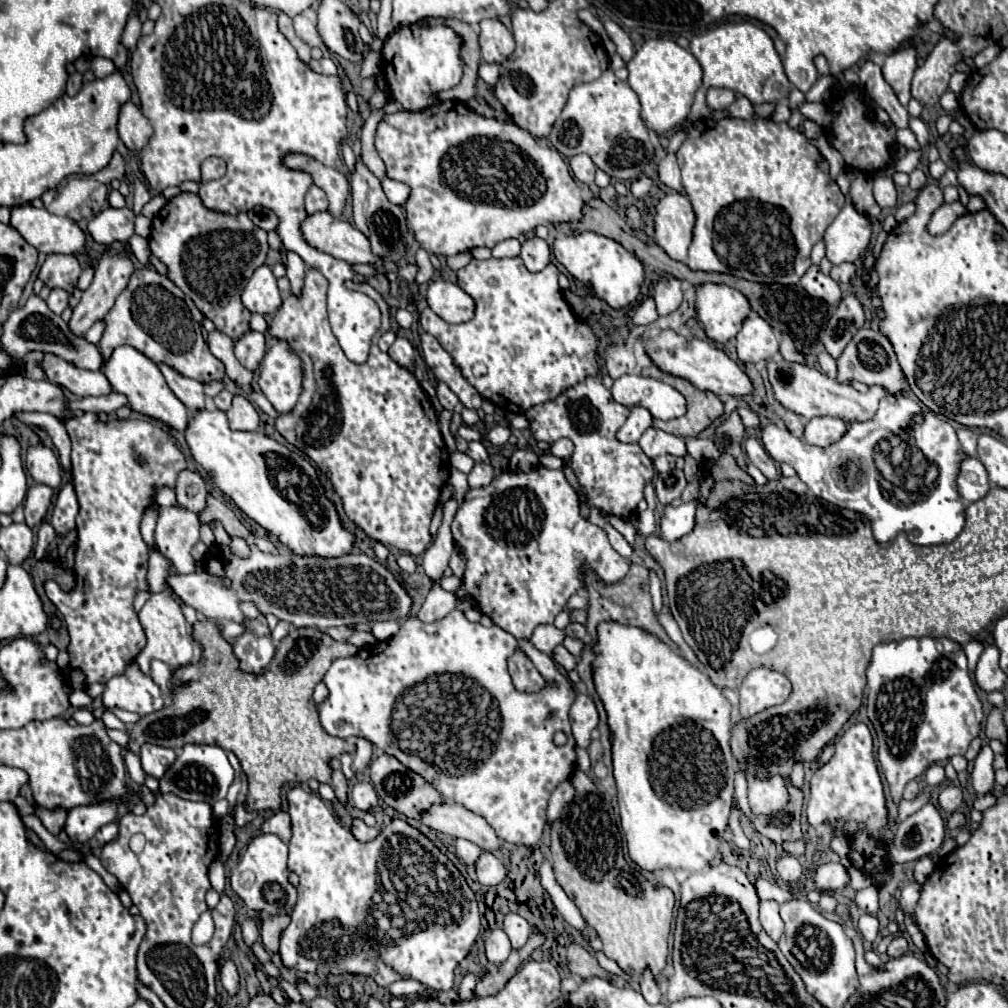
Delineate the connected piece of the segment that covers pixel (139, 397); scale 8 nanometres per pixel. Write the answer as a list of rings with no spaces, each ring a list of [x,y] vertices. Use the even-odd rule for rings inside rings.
[[[121,347],[121,349],[115,349],[111,353],[111,357],[103,363],[103,375],[109,379],[111,387],[115,393],[123,393],[127,395],[129,403],[131,403],[131,409],[137,411],[137,413],[143,413],[143,415],[149,415],[153,419],[159,419],[163,423],[167,423],[169,427],[177,429],[177,431],[185,431],[187,427],[187,421],[189,421],[189,415],[187,415],[187,409],[185,405],[171,393],[171,389],[167,387],[159,367],[149,359],[145,357],[143,353],[139,353],[137,349],[133,347]]]

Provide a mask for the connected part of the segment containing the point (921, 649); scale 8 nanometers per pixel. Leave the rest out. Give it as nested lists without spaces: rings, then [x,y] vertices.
[[[911,637],[893,643],[881,643],[873,649],[873,659],[867,667],[867,717],[871,719],[879,739],[879,763],[889,783],[893,803],[903,799],[905,785],[921,777],[929,765],[947,761],[953,755],[965,755],[969,743],[979,737],[983,723],[983,705],[969,677],[967,657],[963,647],[947,637]]]

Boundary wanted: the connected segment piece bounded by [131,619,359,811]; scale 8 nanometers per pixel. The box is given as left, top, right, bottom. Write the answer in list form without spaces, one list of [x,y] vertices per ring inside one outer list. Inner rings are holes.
[[[197,621],[193,635],[203,647],[203,659],[173,671],[173,703],[145,715],[133,727],[131,751],[139,753],[143,743],[161,747],[207,743],[233,751],[249,779],[247,811],[279,811],[283,785],[299,785],[309,779],[331,781],[331,759],[343,753],[355,753],[355,745],[323,731],[313,689],[333,659],[355,655],[359,649],[351,643],[335,641],[319,629],[293,627],[277,647],[271,663],[255,675],[239,669],[233,645],[213,621]]]

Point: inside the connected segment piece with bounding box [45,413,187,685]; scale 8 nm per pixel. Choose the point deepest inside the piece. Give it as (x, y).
(111, 557)

